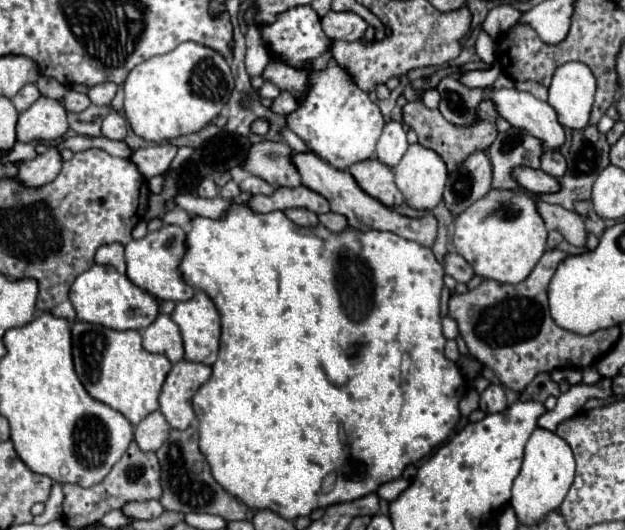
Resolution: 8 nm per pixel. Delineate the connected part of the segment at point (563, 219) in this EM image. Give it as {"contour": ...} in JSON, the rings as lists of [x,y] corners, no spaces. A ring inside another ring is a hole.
{"contour":[[[537,201],[537,207],[541,217],[545,219],[547,231],[559,231],[571,245],[585,247],[587,229],[583,219],[575,211],[567,211],[561,205],[547,205],[543,201]]]}

